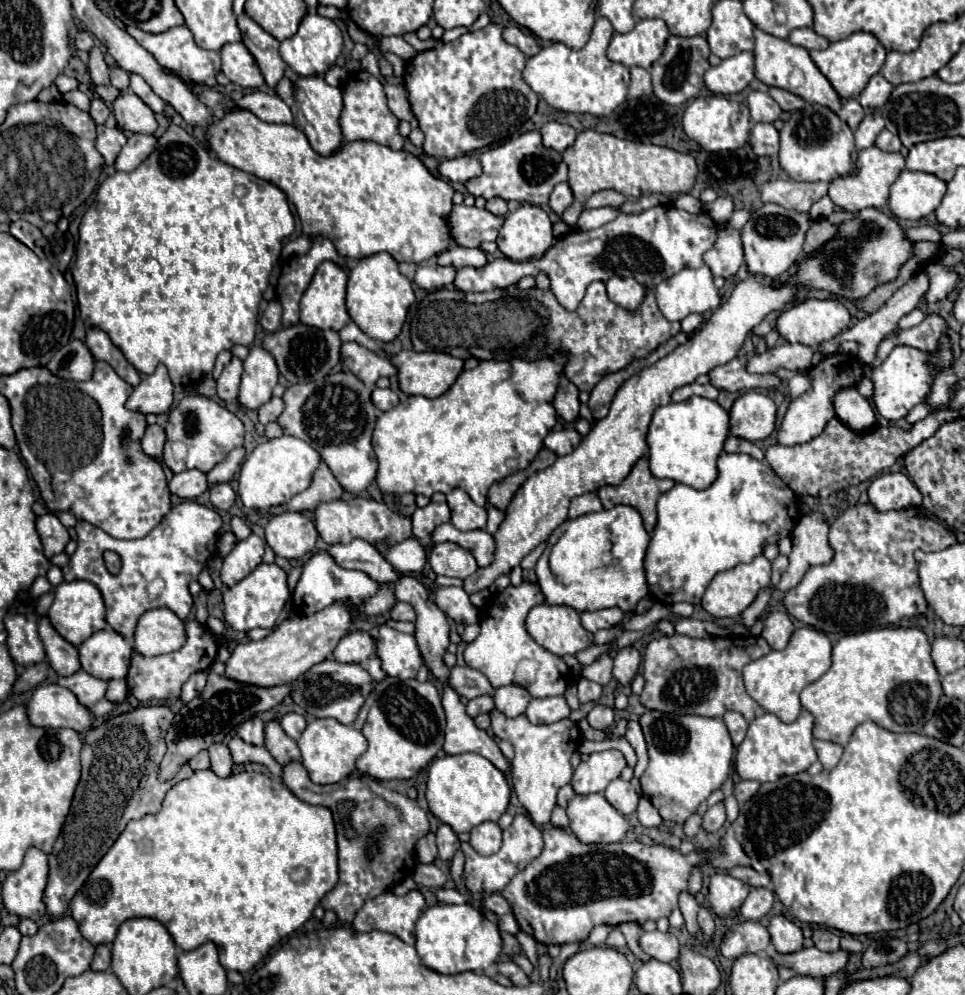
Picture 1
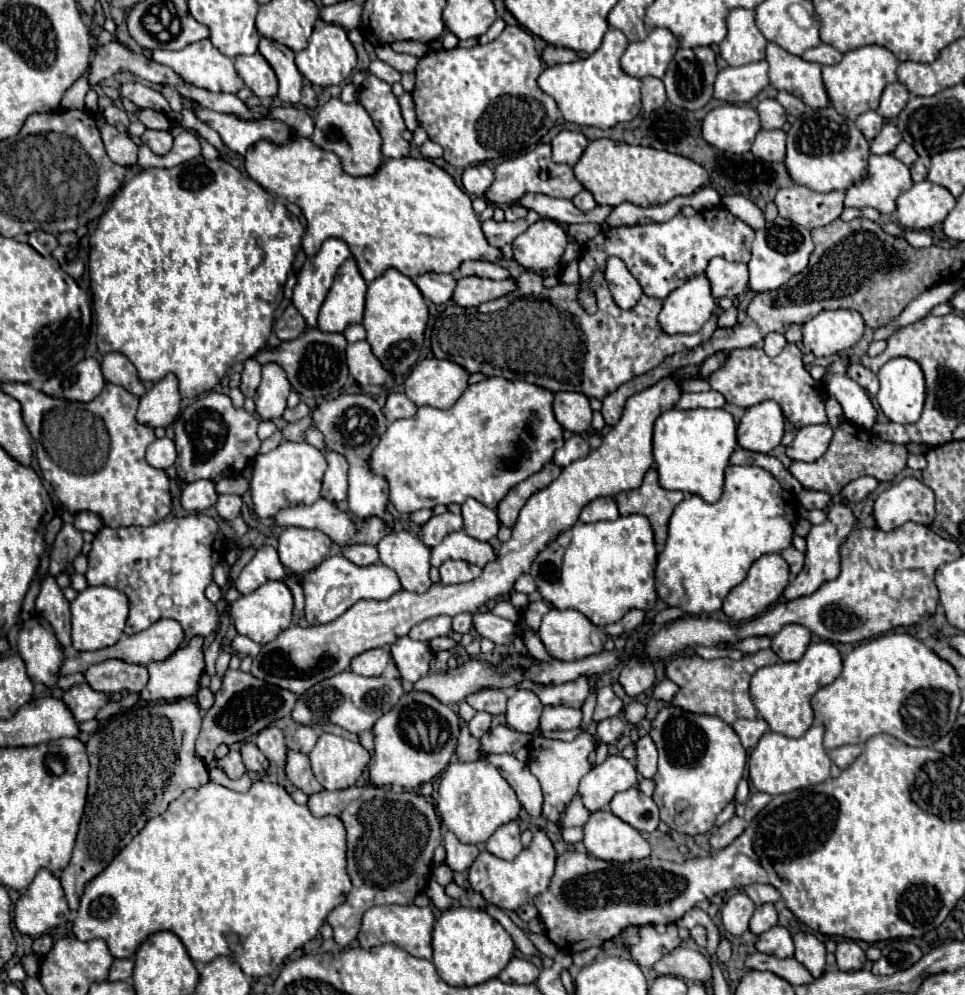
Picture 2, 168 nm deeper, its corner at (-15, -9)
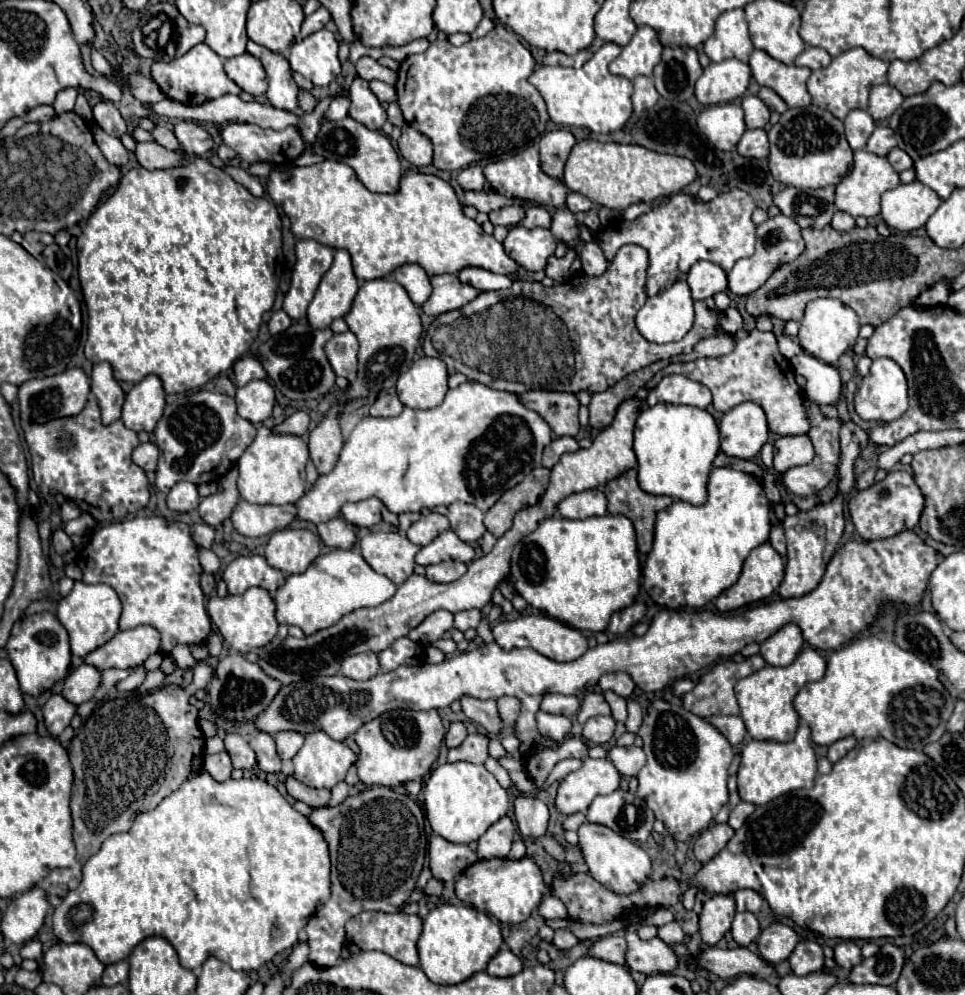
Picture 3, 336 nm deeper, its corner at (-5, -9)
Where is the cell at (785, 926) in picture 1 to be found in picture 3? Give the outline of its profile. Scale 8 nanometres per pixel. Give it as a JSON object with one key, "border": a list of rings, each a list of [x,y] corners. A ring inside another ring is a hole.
{"border":[[[801,940],[791,952],[789,964],[797,976],[807,976],[811,972],[817,972],[823,968],[823,950],[817,942]]]}

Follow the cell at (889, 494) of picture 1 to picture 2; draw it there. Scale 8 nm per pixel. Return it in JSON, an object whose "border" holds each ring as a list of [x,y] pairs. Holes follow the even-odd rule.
{"border":[[[913,476],[903,478],[877,496],[873,516],[877,528],[883,532],[891,532],[905,522],[931,526],[935,518],[935,494],[921,480]]]}

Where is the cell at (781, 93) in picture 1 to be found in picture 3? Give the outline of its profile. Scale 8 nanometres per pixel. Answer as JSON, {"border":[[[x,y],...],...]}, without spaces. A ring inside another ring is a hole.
{"border":[[[761,88],[759,90],[759,98],[769,106],[769,110],[783,114],[787,110],[787,104],[781,100],[781,96],[777,92],[773,92],[771,88]]]}

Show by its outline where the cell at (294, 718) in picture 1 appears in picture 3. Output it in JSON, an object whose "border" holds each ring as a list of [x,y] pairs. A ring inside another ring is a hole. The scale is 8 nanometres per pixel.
{"border":[[[277,732],[273,738],[277,742],[277,752],[281,760],[291,760],[303,746],[303,734],[299,732]]]}

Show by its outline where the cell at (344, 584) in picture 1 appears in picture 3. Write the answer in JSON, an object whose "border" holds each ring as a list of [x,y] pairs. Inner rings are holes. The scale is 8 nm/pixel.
{"border":[[[331,550],[321,554],[303,574],[291,574],[285,586],[275,592],[277,620],[283,624],[295,624],[305,634],[333,626],[341,616],[363,608],[379,606],[395,594],[397,586],[383,574],[375,572],[359,552]]]}

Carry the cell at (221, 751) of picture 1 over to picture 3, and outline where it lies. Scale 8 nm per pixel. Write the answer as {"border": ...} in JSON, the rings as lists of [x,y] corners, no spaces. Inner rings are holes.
{"border":[[[219,752],[219,754],[207,754],[205,762],[203,762],[203,770],[207,774],[211,774],[213,780],[217,782],[225,782],[231,778],[231,758],[227,752]]]}

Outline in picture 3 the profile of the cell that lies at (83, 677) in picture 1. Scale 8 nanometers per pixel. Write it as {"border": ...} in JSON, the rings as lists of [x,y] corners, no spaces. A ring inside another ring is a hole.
{"border":[[[53,694],[43,706],[43,718],[53,736],[59,736],[77,714],[77,706],[69,702],[63,694]]]}

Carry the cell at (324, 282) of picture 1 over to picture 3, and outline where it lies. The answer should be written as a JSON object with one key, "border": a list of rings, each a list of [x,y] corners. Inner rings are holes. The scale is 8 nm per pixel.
{"border":[[[337,250],[329,272],[323,276],[315,298],[309,304],[309,324],[313,328],[329,328],[335,318],[341,318],[351,310],[357,290],[359,282],[353,274],[349,252]]]}

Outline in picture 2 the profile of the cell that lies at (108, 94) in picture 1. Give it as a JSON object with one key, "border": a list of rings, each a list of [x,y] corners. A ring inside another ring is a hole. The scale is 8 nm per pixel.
{"border":[[[141,110],[135,114],[147,128],[151,130],[171,130],[171,120],[167,120],[165,114],[155,110]]]}

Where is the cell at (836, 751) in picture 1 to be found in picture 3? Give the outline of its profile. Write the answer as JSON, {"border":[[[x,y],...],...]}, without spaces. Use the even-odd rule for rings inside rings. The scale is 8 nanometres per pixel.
{"border":[[[849,736],[849,738],[843,738],[843,740],[837,740],[837,742],[833,742],[831,746],[829,746],[829,752],[827,752],[827,760],[831,762],[831,764],[835,764],[837,760],[841,760],[853,746],[857,744],[857,740],[853,738],[853,736]]]}

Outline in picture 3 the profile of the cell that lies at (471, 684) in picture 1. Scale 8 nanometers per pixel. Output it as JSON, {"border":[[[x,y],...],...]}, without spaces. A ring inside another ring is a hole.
{"border":[[[465,696],[461,698],[461,708],[469,720],[481,724],[489,734],[497,734],[503,728],[495,700],[477,700],[477,698]]]}

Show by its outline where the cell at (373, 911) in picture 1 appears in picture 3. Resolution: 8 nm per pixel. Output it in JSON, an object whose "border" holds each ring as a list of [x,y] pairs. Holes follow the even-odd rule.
{"border":[[[361,912],[357,916],[351,916],[349,922],[345,924],[347,930],[347,948],[351,952],[357,950],[379,950],[395,960],[417,966],[419,964],[419,954],[417,954],[417,940],[421,936],[421,918],[417,914],[409,916],[405,912],[397,914],[387,914],[387,912]]]}

